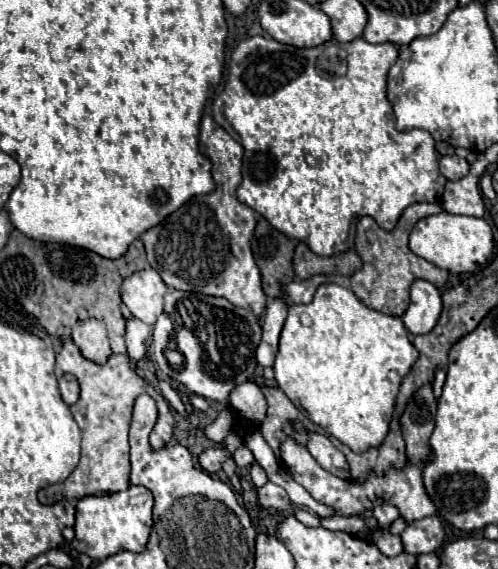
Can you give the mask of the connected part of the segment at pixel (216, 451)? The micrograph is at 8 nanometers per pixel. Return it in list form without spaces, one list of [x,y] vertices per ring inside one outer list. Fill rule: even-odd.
[[[212,447],[212,449],[206,449],[198,455],[198,463],[204,471],[208,473],[218,473],[224,465],[224,461],[230,457],[230,451],[224,449],[224,447]]]

